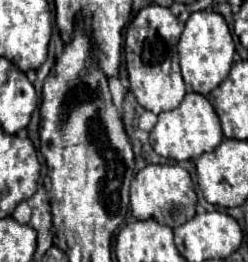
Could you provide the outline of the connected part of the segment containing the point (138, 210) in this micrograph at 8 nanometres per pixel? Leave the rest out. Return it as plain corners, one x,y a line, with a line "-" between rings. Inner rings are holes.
150,164
142,168
130,186
130,210
138,220
156,218
158,222
178,228
196,214
196,192
188,170
178,164

